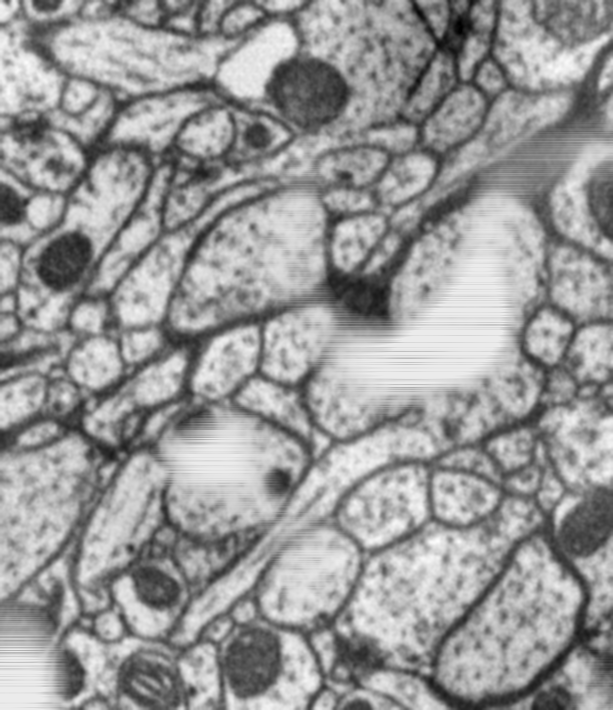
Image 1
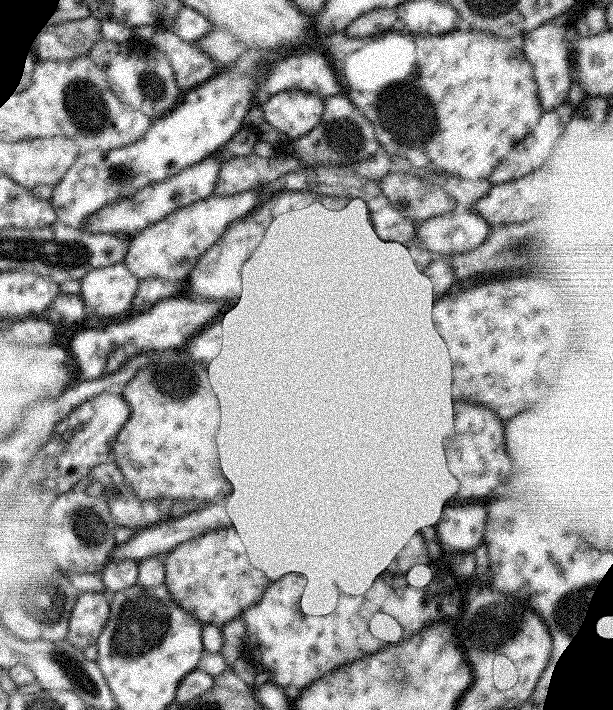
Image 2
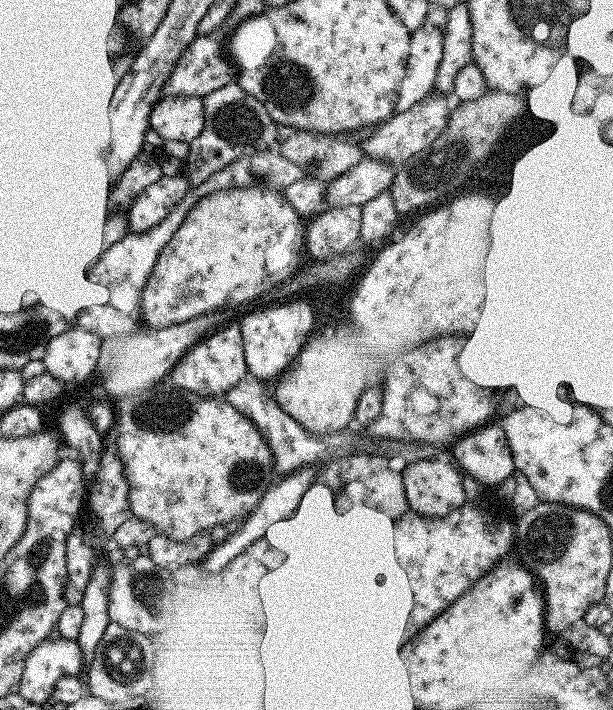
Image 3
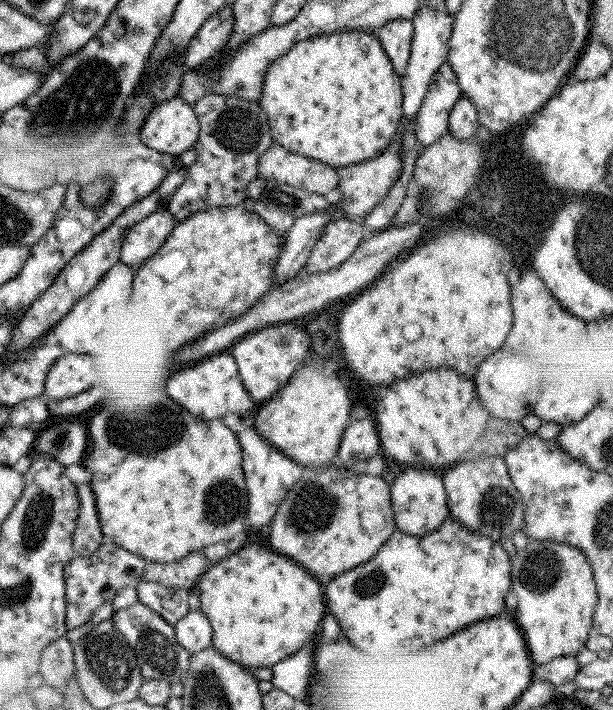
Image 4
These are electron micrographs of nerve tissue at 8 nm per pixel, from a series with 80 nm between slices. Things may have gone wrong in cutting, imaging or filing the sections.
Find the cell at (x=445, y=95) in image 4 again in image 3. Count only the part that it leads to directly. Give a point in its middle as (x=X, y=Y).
(x=458, y=49)

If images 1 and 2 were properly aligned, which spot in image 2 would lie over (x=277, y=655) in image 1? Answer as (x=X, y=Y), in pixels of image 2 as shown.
(x=166, y=622)

